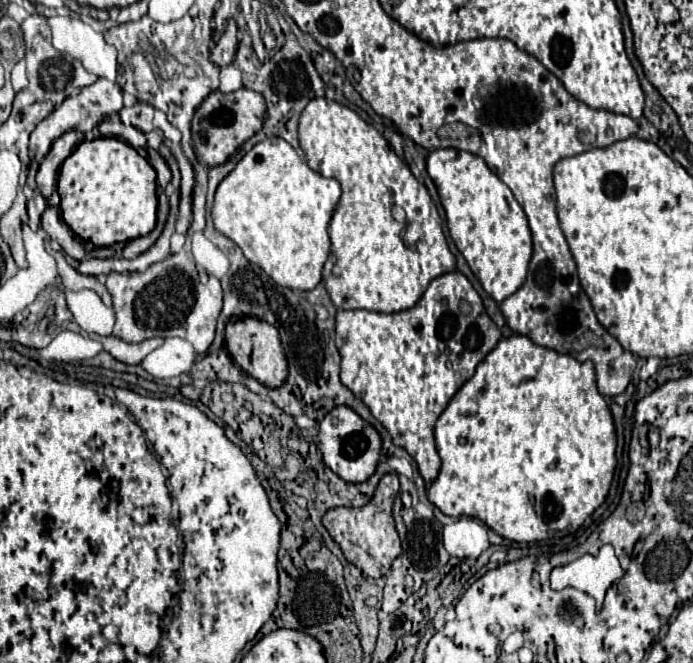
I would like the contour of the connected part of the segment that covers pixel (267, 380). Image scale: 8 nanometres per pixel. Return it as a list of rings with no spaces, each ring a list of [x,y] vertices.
[[[243,317],[237,321],[229,321],[225,329],[225,345],[231,357],[239,363],[239,367],[255,377],[259,383],[267,387],[281,387],[287,379],[287,359],[279,341],[279,333],[269,323],[263,323],[255,317]]]

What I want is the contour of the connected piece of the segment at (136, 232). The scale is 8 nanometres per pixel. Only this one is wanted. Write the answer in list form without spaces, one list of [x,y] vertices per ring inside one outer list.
[[[99,137],[79,143],[61,167],[57,193],[61,197],[59,207],[65,223],[77,237],[91,241],[95,247],[127,243],[151,233],[155,227],[155,169],[121,139]]]

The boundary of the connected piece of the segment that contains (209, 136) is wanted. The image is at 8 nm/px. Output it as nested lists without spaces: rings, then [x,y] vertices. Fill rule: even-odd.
[[[241,87],[233,93],[213,91],[205,97],[205,101],[197,107],[193,115],[193,149],[197,159],[207,167],[215,167],[225,163],[249,137],[253,137],[265,119],[265,99],[247,87]]]

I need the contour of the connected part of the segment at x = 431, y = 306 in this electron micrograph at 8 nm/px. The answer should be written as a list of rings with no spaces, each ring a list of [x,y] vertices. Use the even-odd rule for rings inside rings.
[[[451,271],[435,277],[415,307],[399,313],[375,311],[339,311],[337,313],[337,349],[341,353],[341,383],[361,399],[375,419],[379,419],[393,437],[393,443],[407,449],[417,461],[419,473],[429,485],[441,469],[441,459],[435,449],[433,427],[457,389],[473,377],[481,359],[499,343],[501,331],[485,313],[479,293],[461,271]]]

